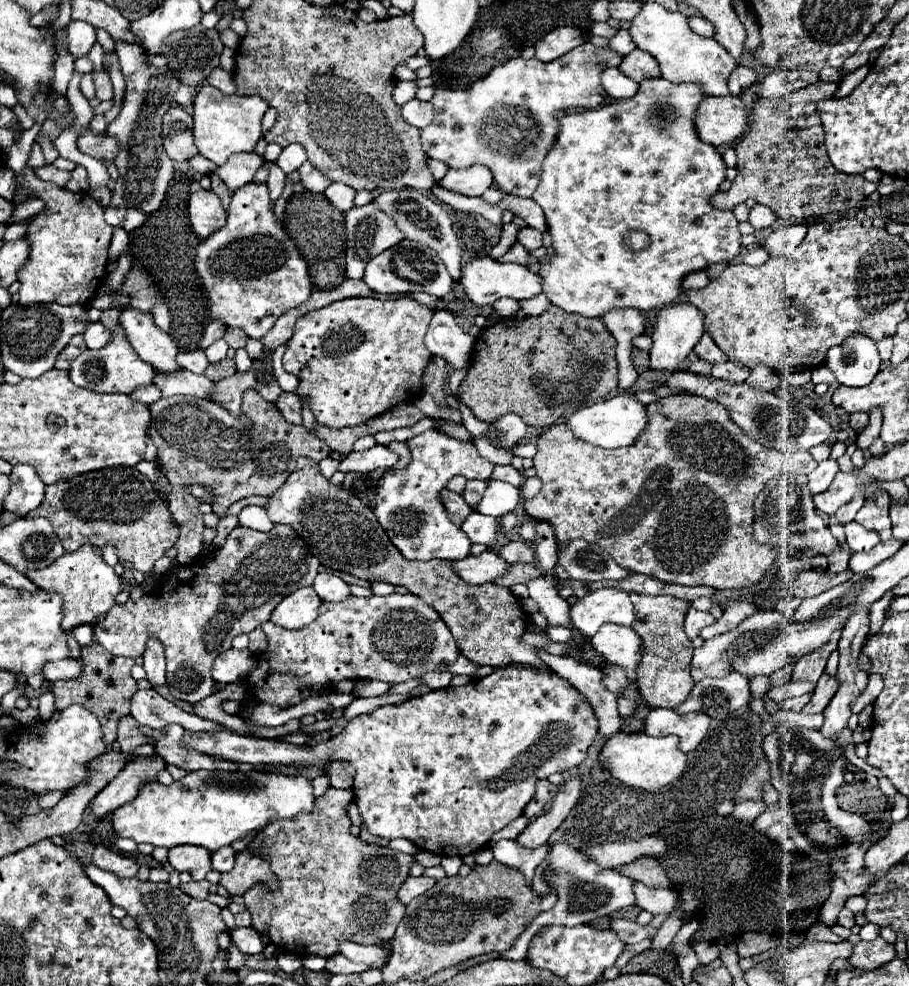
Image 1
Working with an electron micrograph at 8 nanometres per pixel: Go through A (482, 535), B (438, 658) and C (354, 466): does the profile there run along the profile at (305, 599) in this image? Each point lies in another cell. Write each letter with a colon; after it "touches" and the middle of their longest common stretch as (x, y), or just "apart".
A: apart
B: touches (297, 628)
C: apart

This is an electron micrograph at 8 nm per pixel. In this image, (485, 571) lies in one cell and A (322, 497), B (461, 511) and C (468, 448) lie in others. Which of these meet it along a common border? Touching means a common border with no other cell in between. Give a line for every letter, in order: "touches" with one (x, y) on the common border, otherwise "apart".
A: touches (465, 580)
B: apart
C: touches (461, 558)

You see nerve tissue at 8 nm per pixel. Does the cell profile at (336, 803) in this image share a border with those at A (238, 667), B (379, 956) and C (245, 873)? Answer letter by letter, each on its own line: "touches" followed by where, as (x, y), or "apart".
A: apart
B: touches (360, 943)
C: touches (270, 870)

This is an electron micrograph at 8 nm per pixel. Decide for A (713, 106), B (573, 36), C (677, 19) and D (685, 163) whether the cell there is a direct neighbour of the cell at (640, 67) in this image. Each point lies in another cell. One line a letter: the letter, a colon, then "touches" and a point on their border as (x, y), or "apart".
A: apart
B: apart
C: touches (653, 57)
D: touches (648, 77)

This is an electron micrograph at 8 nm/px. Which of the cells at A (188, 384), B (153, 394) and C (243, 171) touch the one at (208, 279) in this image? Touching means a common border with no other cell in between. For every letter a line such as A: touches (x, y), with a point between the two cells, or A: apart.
A: apart
B: apart
C: touches (242, 185)

